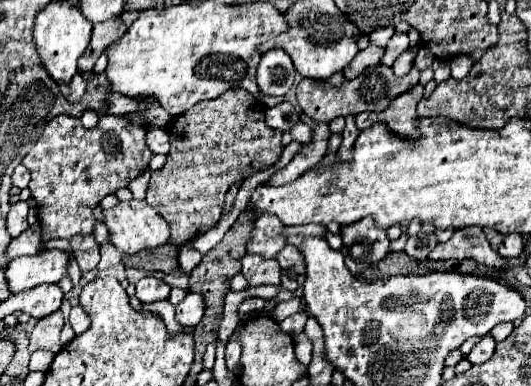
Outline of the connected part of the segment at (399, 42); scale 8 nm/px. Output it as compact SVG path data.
M395 33L395 35L391 37L391 41L389 41L389 45L385 47L385 55L383 55L381 63L391 67L393 61L395 61L401 53L405 53L407 49L409 49L409 37L407 37L407 33Z

